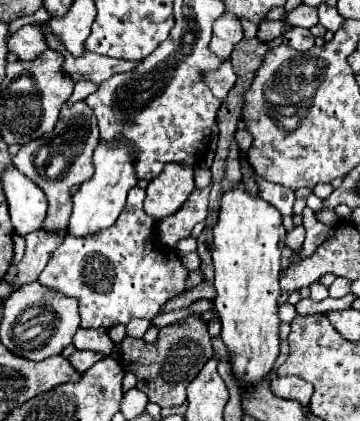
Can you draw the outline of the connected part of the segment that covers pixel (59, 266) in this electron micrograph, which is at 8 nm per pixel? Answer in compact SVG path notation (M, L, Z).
M130 189L128 203L118 221L100 233L76 237L68 235L52 253L38 281L66 297L76 297L80 307L80 327L110 329L118 323L128 323L134 317L154 319L160 307L184 291L188 271L180 255L162 245L156 233L156 221L144 211L146 191Z

